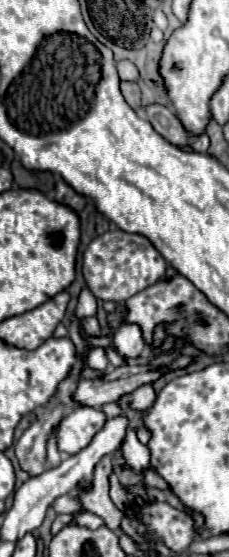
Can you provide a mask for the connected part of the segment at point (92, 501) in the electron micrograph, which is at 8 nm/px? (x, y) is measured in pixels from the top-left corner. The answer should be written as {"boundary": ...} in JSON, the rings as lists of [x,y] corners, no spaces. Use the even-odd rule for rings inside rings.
{"boundary":[[[104,456],[98,462],[98,468],[94,468],[94,478],[90,482],[90,488],[80,488],[78,490],[78,500],[80,500],[84,510],[102,516],[110,530],[120,532],[122,512],[118,512],[118,508],[114,506],[114,502],[108,496],[108,488],[110,488],[108,476],[110,476],[110,472],[112,472],[112,458]]]}

